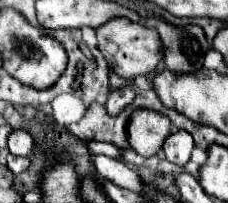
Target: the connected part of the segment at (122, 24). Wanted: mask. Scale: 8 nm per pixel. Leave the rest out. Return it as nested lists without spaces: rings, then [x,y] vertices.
[[[114,19],[112,23],[98,27],[96,35],[98,35],[98,49],[108,57],[110,69],[120,77],[134,79],[138,75],[150,75],[160,69],[164,51],[162,51],[160,37],[154,29],[148,29],[142,23],[134,23],[128,19]]]

